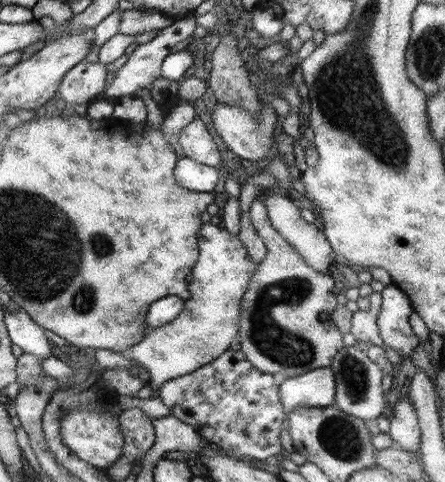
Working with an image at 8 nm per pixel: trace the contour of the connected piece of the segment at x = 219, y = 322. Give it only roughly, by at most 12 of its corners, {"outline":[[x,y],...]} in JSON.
{"outline":[[204,217],[188,298],[123,352],[165,380],[238,338],[256,270],[243,242]]}

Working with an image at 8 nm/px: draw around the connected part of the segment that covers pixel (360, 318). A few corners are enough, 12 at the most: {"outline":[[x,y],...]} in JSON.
{"outline":[[380,292],[369,295],[367,311],[352,312],[355,342],[383,347],[377,330]]}

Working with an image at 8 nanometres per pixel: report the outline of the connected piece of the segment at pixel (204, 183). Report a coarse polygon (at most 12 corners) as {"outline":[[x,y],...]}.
{"outline":[[177,159],[173,179],[193,192],[215,188],[218,168]]}

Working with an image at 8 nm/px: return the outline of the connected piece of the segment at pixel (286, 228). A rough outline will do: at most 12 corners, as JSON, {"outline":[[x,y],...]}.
{"outline":[[289,196],[263,197],[270,225],[313,271],[335,263],[319,223]]}

